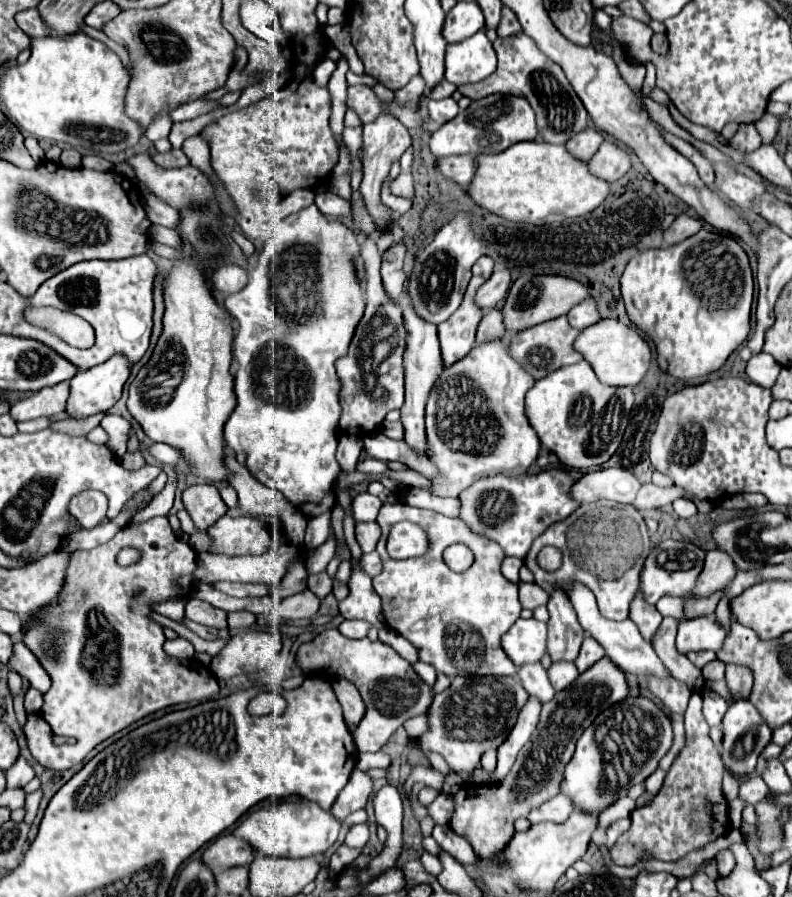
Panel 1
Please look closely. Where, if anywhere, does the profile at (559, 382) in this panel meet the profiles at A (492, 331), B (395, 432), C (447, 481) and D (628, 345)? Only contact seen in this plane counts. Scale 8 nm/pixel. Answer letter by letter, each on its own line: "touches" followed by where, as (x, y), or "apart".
A: apart
B: apart
C: touches (528, 417)
D: touches (601, 380)

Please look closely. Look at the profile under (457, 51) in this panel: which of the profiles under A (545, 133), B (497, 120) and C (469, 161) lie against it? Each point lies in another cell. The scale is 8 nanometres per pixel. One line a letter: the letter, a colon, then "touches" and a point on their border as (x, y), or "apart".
A: touches (489, 74)
B: apart
C: apart

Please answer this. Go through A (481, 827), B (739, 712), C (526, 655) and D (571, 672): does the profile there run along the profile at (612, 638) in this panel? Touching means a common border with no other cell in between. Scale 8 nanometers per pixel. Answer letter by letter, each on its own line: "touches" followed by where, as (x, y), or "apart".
A: touches (614, 664)
B: apart
C: apart
D: apart

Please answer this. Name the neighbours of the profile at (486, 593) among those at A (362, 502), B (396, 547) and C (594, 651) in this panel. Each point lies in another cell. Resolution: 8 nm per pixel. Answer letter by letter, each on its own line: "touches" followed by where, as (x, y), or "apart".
A: touches (378, 512)
B: touches (413, 556)
C: apart

